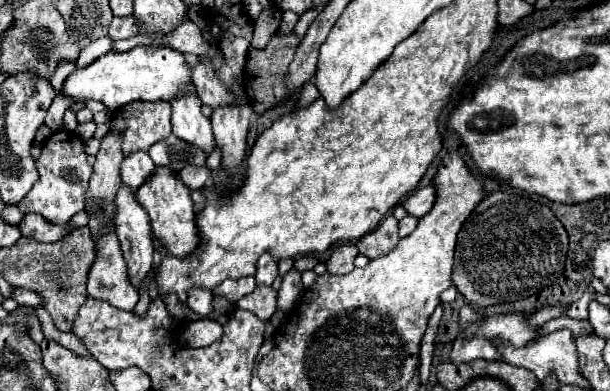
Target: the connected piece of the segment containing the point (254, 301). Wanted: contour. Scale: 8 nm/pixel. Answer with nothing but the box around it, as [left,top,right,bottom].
[235,287,277,321]

